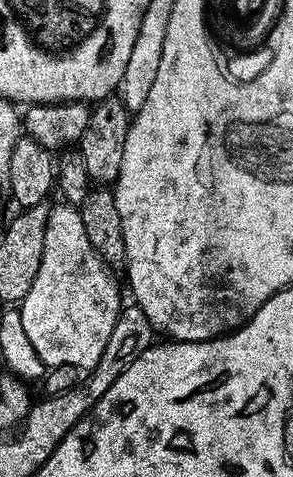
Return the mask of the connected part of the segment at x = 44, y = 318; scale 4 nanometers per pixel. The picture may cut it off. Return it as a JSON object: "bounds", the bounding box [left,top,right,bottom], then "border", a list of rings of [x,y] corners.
{"bounds":[20,206,124,369],"border":[[[51,206],[50,216],[44,229],[44,253],[40,261],[40,273],[36,273],[36,281],[32,281],[32,289],[23,297],[20,304],[20,318],[28,340],[39,354],[47,368],[82,367],[89,369],[97,365],[104,353],[104,345],[108,345],[108,337],[112,337],[112,328],[116,325],[116,317],[124,306],[122,295],[118,292],[118,283],[113,279],[111,268],[92,249],[88,237],[84,233],[82,212],[77,206]]]}

